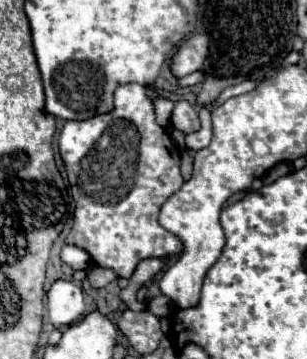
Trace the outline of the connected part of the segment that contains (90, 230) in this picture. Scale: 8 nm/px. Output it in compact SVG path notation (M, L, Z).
M122 84L114 90L114 108L86 120L68 120L58 140L60 156L66 166L70 192L76 202L74 224L66 236L66 244L86 250L92 264L110 268L120 278L130 278L134 266L144 258L176 258L182 242L158 224L162 204L184 184L180 174L180 152L170 134L156 122L152 98L142 84Z

